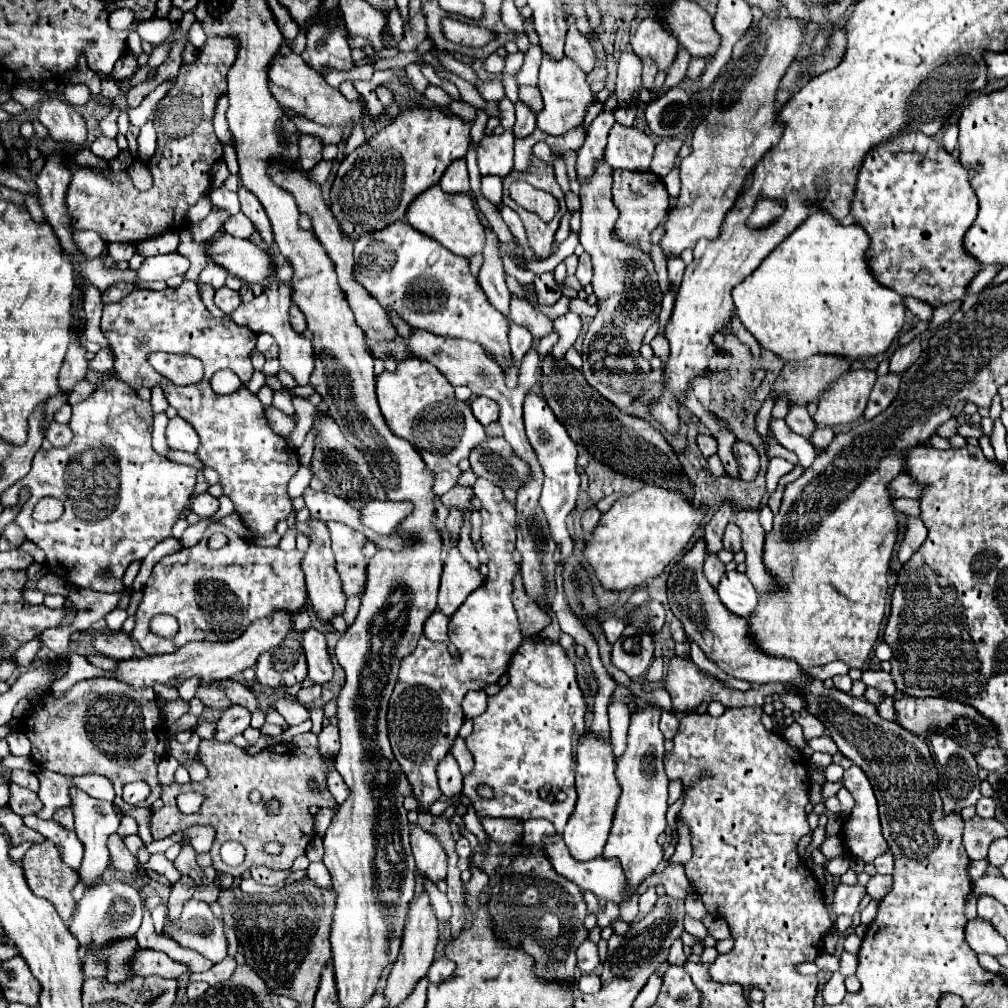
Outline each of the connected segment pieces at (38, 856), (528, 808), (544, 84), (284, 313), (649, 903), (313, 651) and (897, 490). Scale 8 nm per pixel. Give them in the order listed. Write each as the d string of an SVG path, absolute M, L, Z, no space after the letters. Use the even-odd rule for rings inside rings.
M45 840L43 844L35 844L35 846L23 856L23 870L25 870L27 886L33 890L33 894L39 896L39 898L49 900L49 902L55 906L55 910L59 912L59 916L61 916L65 922L69 922L69 916L71 916L73 910L75 910L75 900L71 898L71 890L73 890L73 886L79 882L79 874L61 860L55 844L53 844L53 842L47 842L47 840Z
M539 636L527 638L521 642L517 652L509 664L509 684L503 686L495 696L489 696L487 710L473 718L473 732L465 740L467 748L475 758L475 768L465 776L463 794L471 798L473 808L479 816L495 816L495 818L545 818L553 822L557 832L563 832L575 802L575 754L573 744L579 742L579 736L585 732L585 698L577 684L575 664L567 658L565 650L559 642L545 644ZM479 786L491 786L493 798L481 798L477 794Z
M543 52L543 64L541 64L541 72L539 72L539 88L543 94L545 108L537 116L537 128L547 134L553 134L553 136L565 134L565 132L573 130L575 126L579 126L585 118L585 108L591 102L595 102L595 96L593 96L589 84L585 82L585 72L581 72L581 68L567 56L563 56L561 60L555 60Z
M267 282L267 288L263 290L261 296L253 298L247 304L241 304L235 312L233 312L233 322L239 326L247 326L253 332L267 332L275 338L277 346L279 346L279 362L281 362L281 370L291 372L299 386L309 384L309 376L313 372L313 362L315 362L315 354L313 354L313 344L309 338L297 334L289 322L289 310L291 307L291 290L287 284L281 282Z
M650 887L646 892L639 896L639 912L642 916L645 916L647 912L651 911L651 908L655 906L658 895L655 887Z
M315 628L305 630L303 632L303 650L307 656L307 664L309 664L309 680L313 684L329 682L333 678L333 662L327 652L325 636Z
M901 472L899 478L893 478L893 482L889 484L889 496L895 498L917 498L921 496L921 488L917 488L917 484L913 484L909 480L909 474Z

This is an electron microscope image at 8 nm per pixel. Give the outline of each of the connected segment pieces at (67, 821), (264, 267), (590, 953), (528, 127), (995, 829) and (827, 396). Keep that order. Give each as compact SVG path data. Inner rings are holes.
M59 808L53 816L53 820L57 820L63 828L69 828L73 830L73 812L69 808Z
M215 234L211 238L209 254L213 262L223 266L229 274L245 282L265 282L273 272L269 252L255 246L251 240L233 238L229 234Z
M585 940L577 948L577 968L581 972L595 972L599 964L599 954L597 954L597 944L591 940Z
M517 102L515 104L515 114L517 114L517 122L513 126L515 136L517 138L527 138L529 134L533 134L533 130L535 130L535 116L533 116L533 112L523 102Z
M973 816L971 820L965 822L965 832L963 832L963 846L967 850L967 856L971 860L987 858L989 844L1001 836L1007 838L1007 830L1003 828L1001 822L993 818L985 820L985 818Z
M875 370L845 372L821 396L819 410L813 416L813 422L817 426L839 426L859 418L867 406L875 380Z

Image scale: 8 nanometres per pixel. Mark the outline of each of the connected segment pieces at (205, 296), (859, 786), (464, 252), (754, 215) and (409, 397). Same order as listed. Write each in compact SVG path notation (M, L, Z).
M196 281L197 285L200 289L200 295L203 303L205 304L206 308L213 314L215 317L225 317L226 315L221 312L221 310L214 304L214 294L215 290L212 286L208 284L203 284Z
M853 765L847 769L842 779L844 787L849 790L855 800L851 818L843 826L843 836L847 836L847 848L849 848L851 856L861 858L861 860L865 860L865 864L869 864L877 856L881 856L881 854L885 854L889 850L887 842L885 842L885 838L881 834L879 812L877 812L877 798L875 798L873 786L869 784L867 776L857 765Z
M435 184L433 188L427 188L425 192L421 192L421 196L417 196L413 200L413 204L409 204L405 218L413 228L435 238L447 250L451 250L459 256L471 258L473 254L479 254L483 250L485 228L477 216L475 204L469 194L447 194L441 190L439 184Z
M761 196L753 208L753 212L747 218L747 224L755 230L769 226L769 222L777 220L785 212L785 202L783 200L769 200Z
M415 356L401 360L395 372L385 370L377 376L377 398L393 434L409 440L419 450L421 458L435 474L435 494L443 496L461 476L459 462L487 440L485 428L475 420L469 404L455 398L453 386L433 364Z

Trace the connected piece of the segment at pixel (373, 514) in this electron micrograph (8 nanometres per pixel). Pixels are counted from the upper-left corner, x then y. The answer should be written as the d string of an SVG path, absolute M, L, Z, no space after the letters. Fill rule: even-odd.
M373 500L365 508L361 508L361 522L377 534L393 534L409 512L411 506L407 502Z

